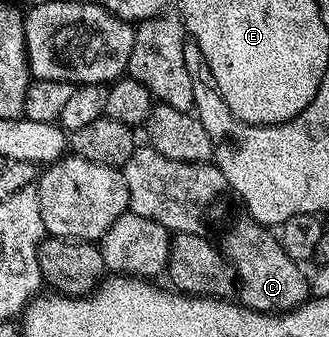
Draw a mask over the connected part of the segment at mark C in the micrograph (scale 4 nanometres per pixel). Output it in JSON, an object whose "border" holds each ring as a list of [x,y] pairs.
{"border":[[[243,218],[232,228],[228,241],[222,244],[239,282],[238,300],[255,312],[290,312],[300,307],[310,296],[310,280],[304,277],[299,263],[282,250],[279,239],[267,227],[251,218]]]}

